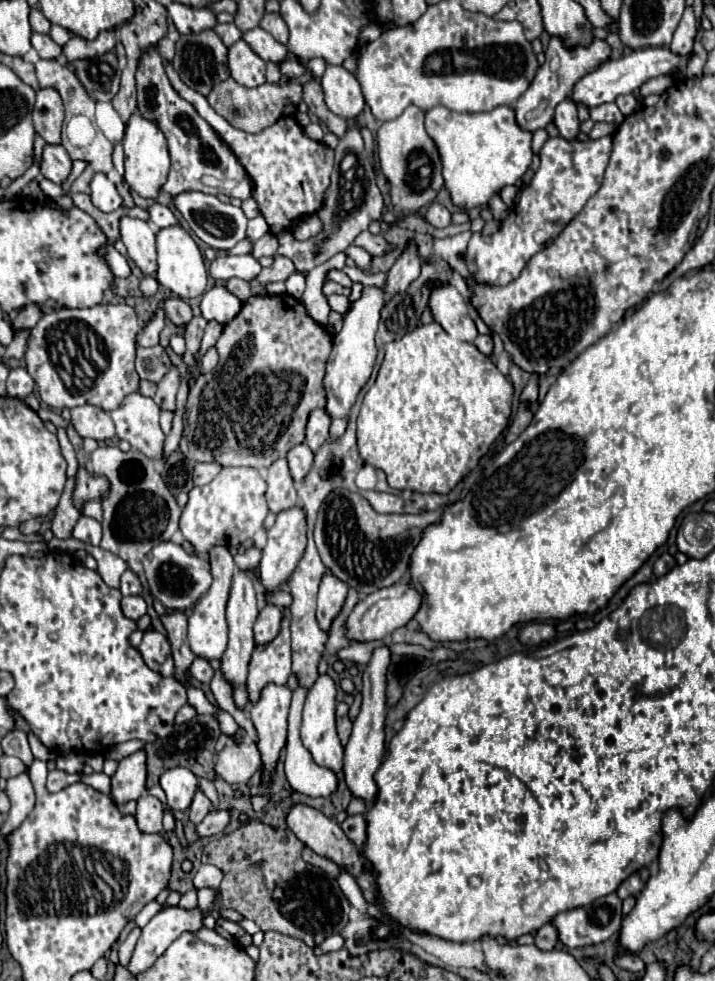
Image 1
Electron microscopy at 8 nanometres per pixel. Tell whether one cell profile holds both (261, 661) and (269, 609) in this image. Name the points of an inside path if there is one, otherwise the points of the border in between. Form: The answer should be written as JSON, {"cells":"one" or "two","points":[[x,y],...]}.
{"cells":"two","points":[[255,645],[269,644],[272,640],[274,640],[274,638],[278,635],[278,632],[280,631],[283,616]]}

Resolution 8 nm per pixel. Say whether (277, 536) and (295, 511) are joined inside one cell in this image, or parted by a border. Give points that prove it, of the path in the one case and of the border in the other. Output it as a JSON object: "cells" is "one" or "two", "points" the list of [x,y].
{"cells":"one","points":[[283,521]]}

